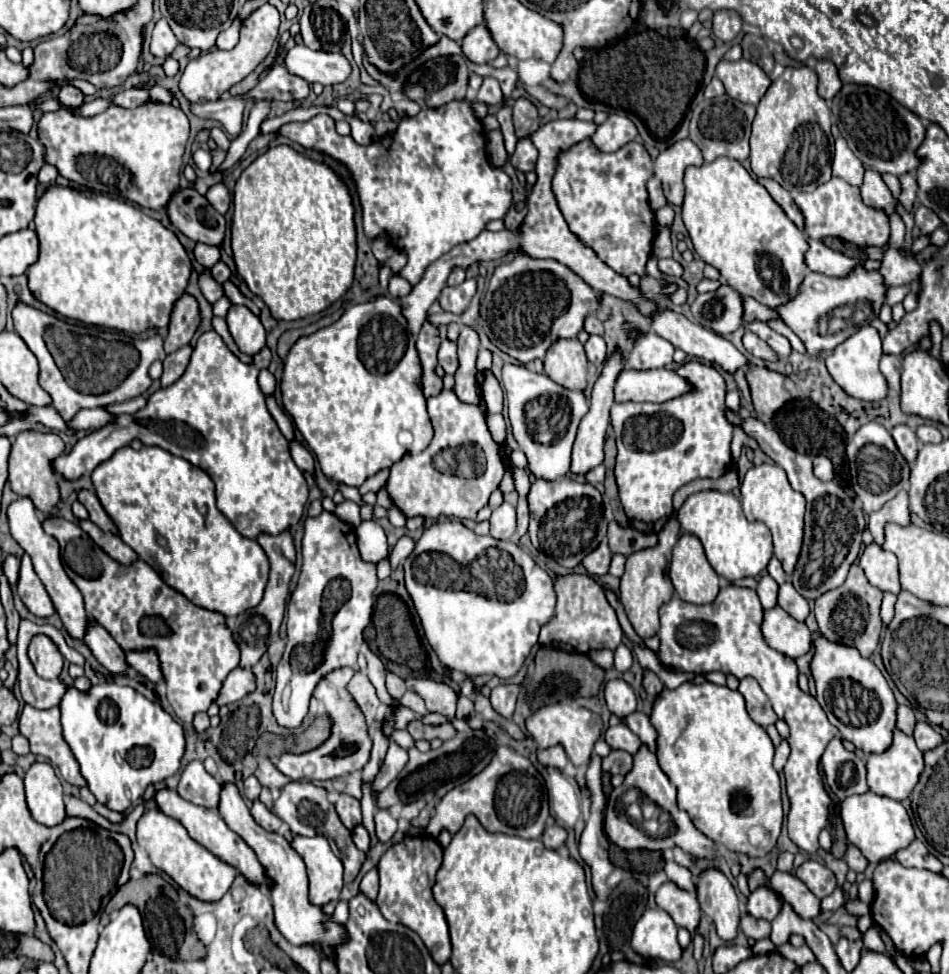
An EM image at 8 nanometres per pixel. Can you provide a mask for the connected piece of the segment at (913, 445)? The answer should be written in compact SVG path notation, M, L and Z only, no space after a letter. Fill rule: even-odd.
M895 427L891 431L891 435L893 435L893 439L895 439L895 443L897 443L899 451L901 451L901 455L911 465L917 459L917 453L919 453L919 439L917 439L915 431L909 429L909 427Z

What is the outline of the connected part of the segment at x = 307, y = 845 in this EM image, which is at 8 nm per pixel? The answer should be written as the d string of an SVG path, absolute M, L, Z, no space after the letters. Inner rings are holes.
M293 835L291 847L301 855L309 875L309 899L315 905L327 905L339 899L343 887L343 863L335 857L323 835Z

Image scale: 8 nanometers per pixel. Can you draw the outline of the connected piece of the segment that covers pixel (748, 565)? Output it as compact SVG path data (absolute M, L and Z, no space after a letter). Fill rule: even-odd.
M721 491L695 493L687 497L677 517L687 533L701 539L711 567L719 577L725 577L727 581L757 577L761 571L767 569L767 563L773 557L771 531L761 521L749 523L743 515L741 501L733 493L721 493Z

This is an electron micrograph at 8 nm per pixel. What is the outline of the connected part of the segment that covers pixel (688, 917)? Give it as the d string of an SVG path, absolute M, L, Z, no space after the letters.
M667 881L655 893L655 901L661 909L665 909L673 917L673 921L679 927L693 931L699 925L701 909L699 909L699 903L697 903L693 891L681 889L673 881Z

